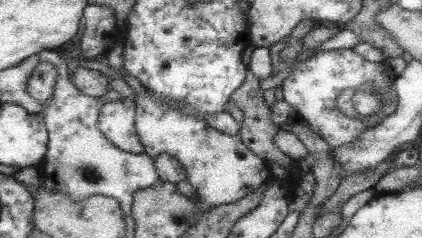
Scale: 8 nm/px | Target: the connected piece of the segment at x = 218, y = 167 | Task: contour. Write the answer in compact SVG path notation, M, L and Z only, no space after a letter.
M123 65L118 70L134 91L131 99L136 102L136 131L145 145L144 153L152 158L169 154L181 162L188 174L187 181L197 193L197 201L193 203L196 205L198 217L214 207L236 203L262 184L267 185L272 177L269 167L241 141L240 135L221 133L209 127L205 120L185 115L169 105L161 105L149 95L149 91L139 83L138 78L129 75Z

